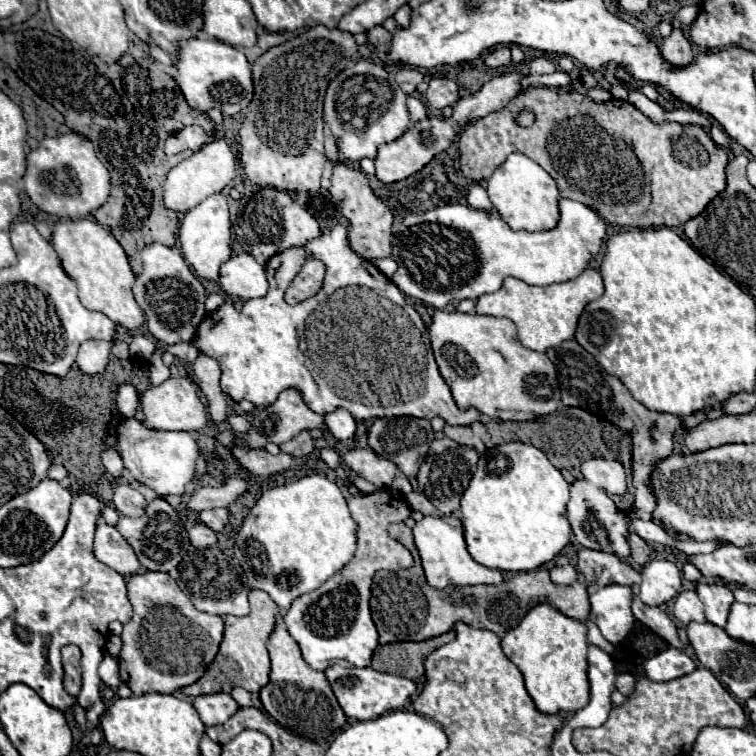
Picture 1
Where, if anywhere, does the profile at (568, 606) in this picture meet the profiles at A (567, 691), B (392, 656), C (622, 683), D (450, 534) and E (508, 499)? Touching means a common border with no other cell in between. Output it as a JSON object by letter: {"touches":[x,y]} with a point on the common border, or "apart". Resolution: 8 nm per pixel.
{"A":{"touches":[540,604]},"B":{"touches":[416,641]},"C":"apart","D":{"touches":[455,586]},"E":{"touches":[526,570]}}

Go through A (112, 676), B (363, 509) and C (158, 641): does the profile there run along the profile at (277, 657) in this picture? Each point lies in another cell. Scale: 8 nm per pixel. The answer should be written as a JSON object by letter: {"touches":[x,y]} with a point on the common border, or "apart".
{"A":"apart","B":{"touches":[299,647]},"C":"apart"}

